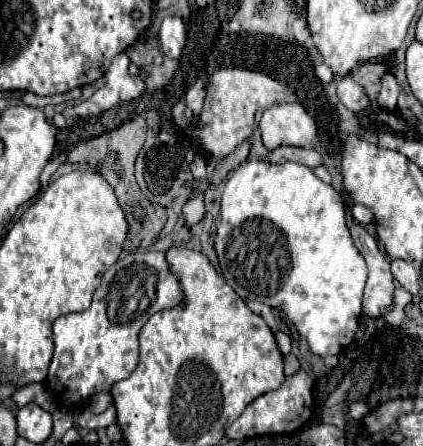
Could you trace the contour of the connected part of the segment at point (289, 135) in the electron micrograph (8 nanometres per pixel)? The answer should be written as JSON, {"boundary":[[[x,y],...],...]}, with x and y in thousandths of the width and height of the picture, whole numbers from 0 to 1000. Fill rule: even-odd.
{"boundary":[[[704,229],[648,233],[624,247],[615,296],[629,336],[648,336],[657,327],[728,332],[747,309],[747,274]]]}

